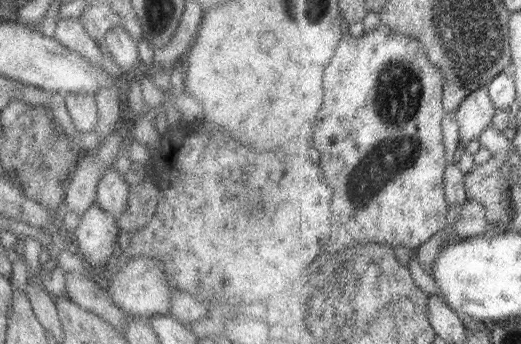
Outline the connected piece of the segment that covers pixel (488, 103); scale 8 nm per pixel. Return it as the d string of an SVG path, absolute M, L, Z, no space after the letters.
M482 86L470 94L455 114L455 120L459 125L459 139L464 144L474 139L478 140L492 123L497 111L495 103L490 99L487 86Z

